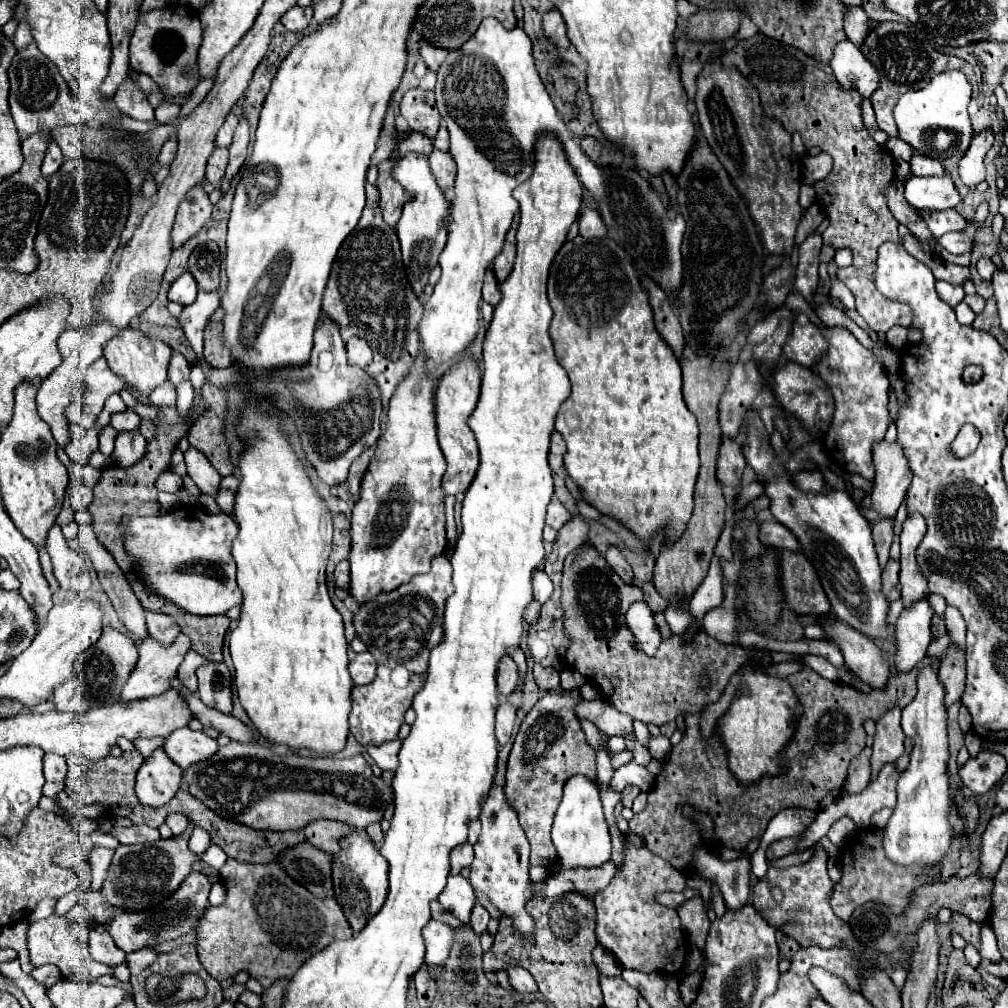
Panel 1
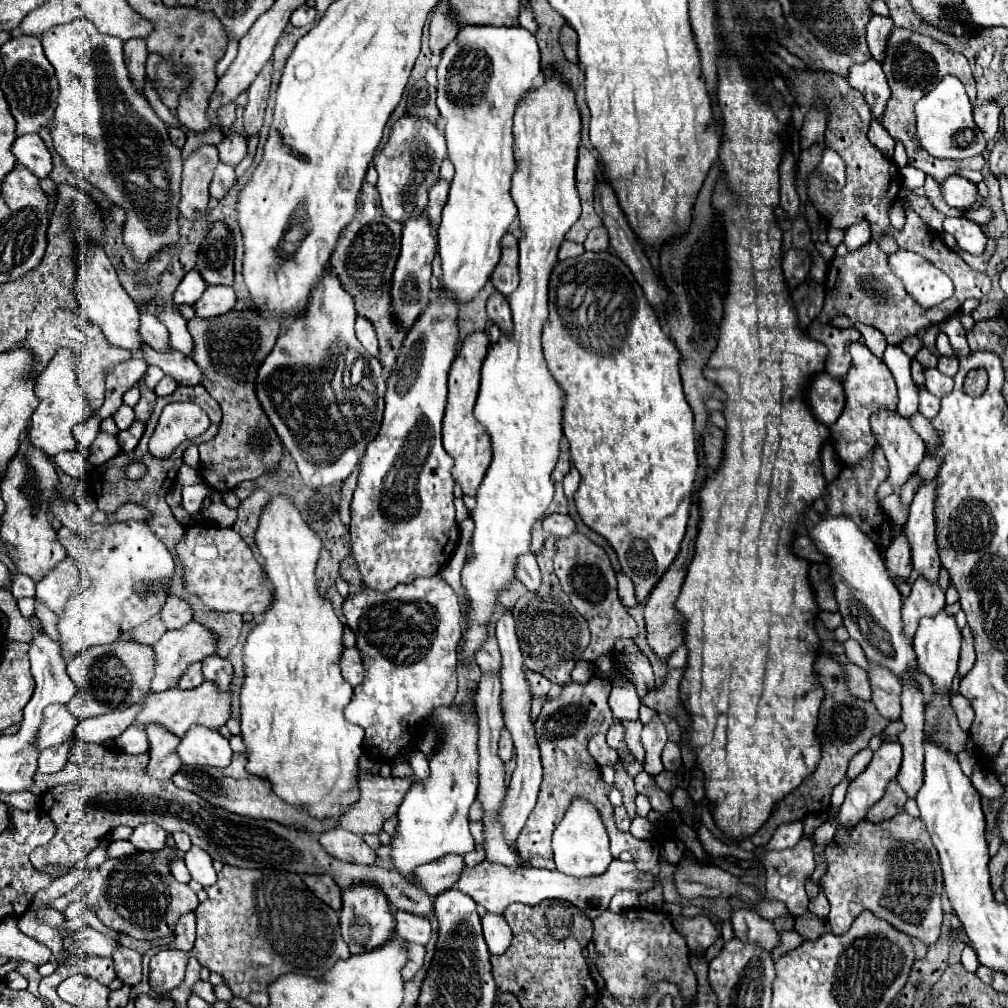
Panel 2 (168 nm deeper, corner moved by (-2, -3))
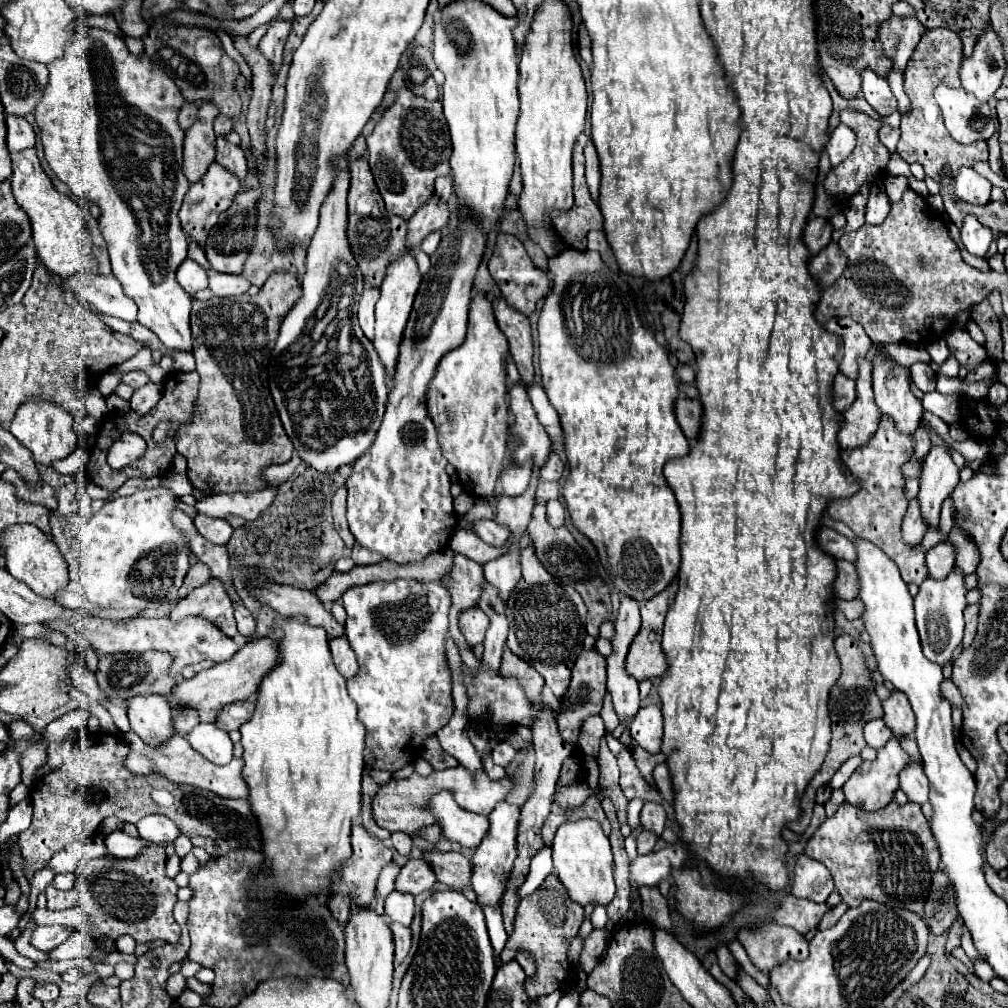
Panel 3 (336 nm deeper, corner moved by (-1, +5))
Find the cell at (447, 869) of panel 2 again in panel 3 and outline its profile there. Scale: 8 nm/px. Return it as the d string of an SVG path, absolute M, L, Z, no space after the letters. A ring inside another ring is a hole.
M417 857L417 859L409 859L397 881L395 881L395 889L401 891L401 893L411 893L411 895L419 895L427 889L431 889L435 885L435 871L433 871L433 865L423 859L423 857Z

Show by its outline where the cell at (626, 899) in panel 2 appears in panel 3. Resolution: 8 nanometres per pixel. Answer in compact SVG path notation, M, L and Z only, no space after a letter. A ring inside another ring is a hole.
M597 905L595 911L591 913L591 923L595 929L605 929L607 927L607 907L605 905Z

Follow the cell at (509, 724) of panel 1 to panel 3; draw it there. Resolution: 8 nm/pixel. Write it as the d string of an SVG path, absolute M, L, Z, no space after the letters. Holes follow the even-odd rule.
M499 741L495 747L493 747L493 751L491 751L491 757L493 757L493 761L497 763L497 765L503 765L503 767L507 767L513 759L515 759L515 749L513 749L513 745L509 743L509 741Z

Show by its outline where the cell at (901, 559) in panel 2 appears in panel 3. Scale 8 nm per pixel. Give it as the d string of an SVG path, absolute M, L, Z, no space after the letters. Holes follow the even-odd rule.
M913 499L907 507L903 525L901 525L901 533L903 533L903 541L909 547L917 547L925 535L927 527L923 527L923 519L919 519L919 507L917 507L917 499Z

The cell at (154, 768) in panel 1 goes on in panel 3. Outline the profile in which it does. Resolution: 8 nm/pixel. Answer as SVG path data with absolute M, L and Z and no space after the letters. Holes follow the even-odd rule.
M145 695L129 699L129 723L131 729L151 747L165 745L173 733L173 711L167 707L163 695Z

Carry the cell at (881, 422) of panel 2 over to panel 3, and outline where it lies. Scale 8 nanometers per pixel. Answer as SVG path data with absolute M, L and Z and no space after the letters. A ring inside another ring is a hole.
M891 359L873 361L875 403L881 415L887 415L899 433L915 435L921 425L923 405L909 389L909 369L899 367Z

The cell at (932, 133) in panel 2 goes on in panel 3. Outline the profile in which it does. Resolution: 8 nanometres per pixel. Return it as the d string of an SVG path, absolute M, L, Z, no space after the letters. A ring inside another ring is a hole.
M939 83L933 89L933 97L943 111L949 135L957 143L971 145L977 141L987 141L995 133L989 105L977 103L977 99L971 99L971 95L963 89L951 89L945 83Z

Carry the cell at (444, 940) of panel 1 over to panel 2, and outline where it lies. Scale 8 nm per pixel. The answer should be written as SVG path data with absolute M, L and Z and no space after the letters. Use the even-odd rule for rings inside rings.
M392 909L392 915L396 919L396 933L406 939L420 945L426 945L430 939L430 923L422 915L412 915L408 911Z

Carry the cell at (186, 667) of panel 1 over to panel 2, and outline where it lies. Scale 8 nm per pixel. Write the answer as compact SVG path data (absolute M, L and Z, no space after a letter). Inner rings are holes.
M192 663L192 667L188 667L188 671L180 677L178 687L180 689L194 689L198 685L204 683L204 675L202 675L202 665L200 663Z

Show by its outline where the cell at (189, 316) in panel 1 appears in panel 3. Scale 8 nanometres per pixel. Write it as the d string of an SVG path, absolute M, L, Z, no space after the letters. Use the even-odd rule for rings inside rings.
M209 271L209 289L215 297L231 297L245 293L249 289L249 283L241 275L225 275Z

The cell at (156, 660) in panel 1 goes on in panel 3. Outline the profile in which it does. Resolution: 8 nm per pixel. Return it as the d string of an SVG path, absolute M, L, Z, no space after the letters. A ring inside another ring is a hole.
M215 577L209 583L205 583L203 587L195 589L185 599L181 599L173 607L169 619L179 623L189 615L211 621L231 639L237 635L237 625L235 625L235 617L233 617L233 601L225 593L223 583Z

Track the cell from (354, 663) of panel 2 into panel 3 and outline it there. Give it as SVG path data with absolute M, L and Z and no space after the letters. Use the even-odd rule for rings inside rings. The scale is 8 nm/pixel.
M335 637L329 641L331 647L331 655L333 655L333 663L339 669L339 673L347 679L351 679L357 671L359 671L359 663L357 657L347 641L347 637Z

